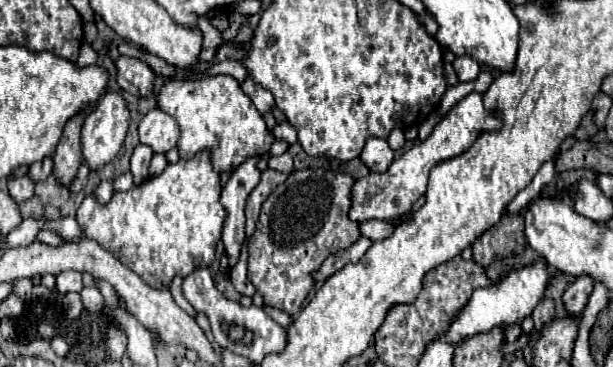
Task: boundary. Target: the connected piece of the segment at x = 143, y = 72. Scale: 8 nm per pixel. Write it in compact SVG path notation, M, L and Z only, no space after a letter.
M120 56L114 64L116 64L116 82L122 90L136 96L152 94L154 72L150 70L150 66L130 56Z

